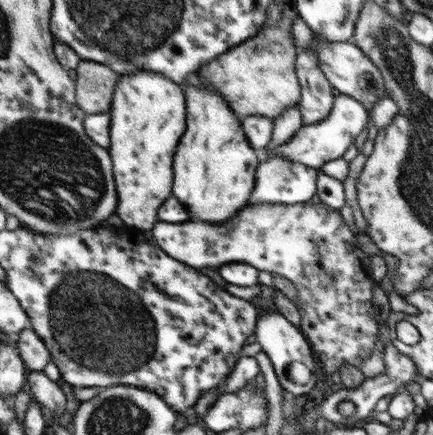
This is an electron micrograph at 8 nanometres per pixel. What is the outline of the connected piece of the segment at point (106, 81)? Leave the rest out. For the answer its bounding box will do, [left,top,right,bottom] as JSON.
[75,60,121,115]

